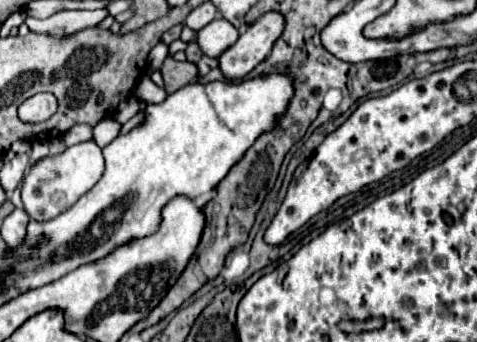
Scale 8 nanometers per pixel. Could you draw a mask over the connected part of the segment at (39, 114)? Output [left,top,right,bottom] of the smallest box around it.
[18,92,58,122]

